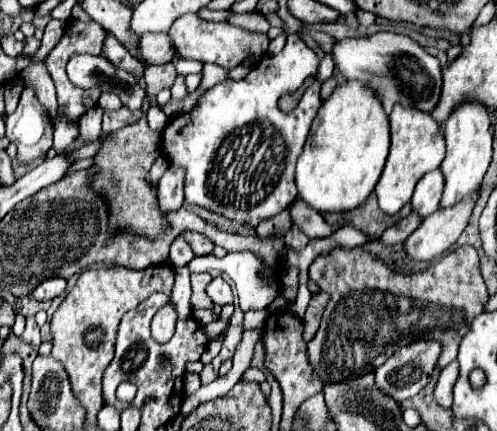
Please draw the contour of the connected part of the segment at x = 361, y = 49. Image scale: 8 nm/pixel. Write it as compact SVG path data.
M379 31L369 37L341 39L341 41L335 41L331 57L333 57L335 69L345 77L345 81L361 81L375 91L387 115L391 113L397 101L403 107L413 107L427 113L439 101L441 65L409 35Z

